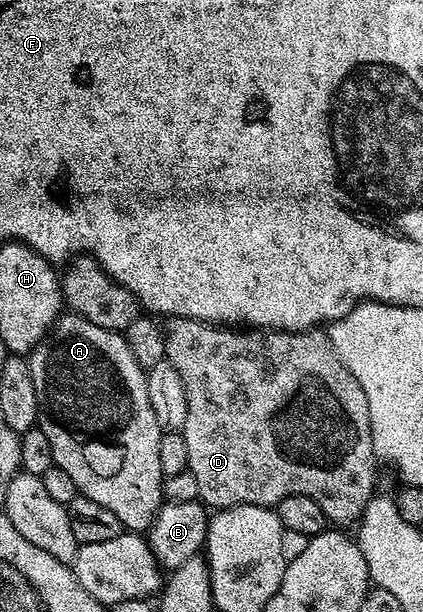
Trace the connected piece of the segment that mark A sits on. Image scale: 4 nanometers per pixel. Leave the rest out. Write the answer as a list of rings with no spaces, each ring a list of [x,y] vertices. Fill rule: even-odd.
[[[63,313],[58,316],[58,320],[54,322],[53,327],[46,334],[46,338],[34,346],[28,358],[32,369],[32,381],[36,381],[36,397],[38,398],[37,426],[42,428],[44,437],[48,437],[48,442],[52,444],[54,466],[64,469],[64,473],[68,473],[68,477],[72,477],[72,485],[76,485],[80,495],[88,497],[92,501],[100,501],[100,505],[104,505],[104,509],[112,509],[112,513],[116,513],[116,517],[120,517],[123,528],[127,532],[149,532],[150,526],[154,523],[154,518],[158,516],[158,511],[162,508],[164,502],[162,494],[164,476],[160,469],[160,437],[164,432],[162,426],[156,421],[156,413],[152,413],[152,405],[148,401],[147,368],[140,366],[136,361],[136,357],[132,357],[132,349],[128,349],[125,334],[121,331],[100,329],[100,325],[92,325],[92,321],[88,321],[84,317],[73,313]]]

